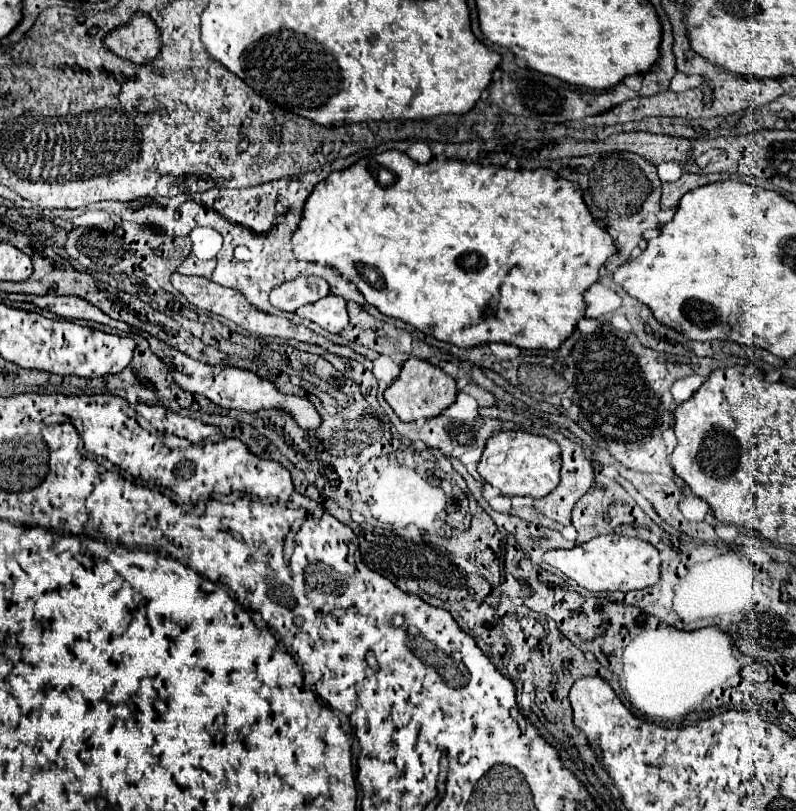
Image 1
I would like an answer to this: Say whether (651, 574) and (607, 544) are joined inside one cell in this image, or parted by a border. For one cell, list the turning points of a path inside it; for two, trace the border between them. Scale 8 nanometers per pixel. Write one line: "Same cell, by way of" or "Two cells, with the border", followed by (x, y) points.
Same cell, by way of (630, 567)

